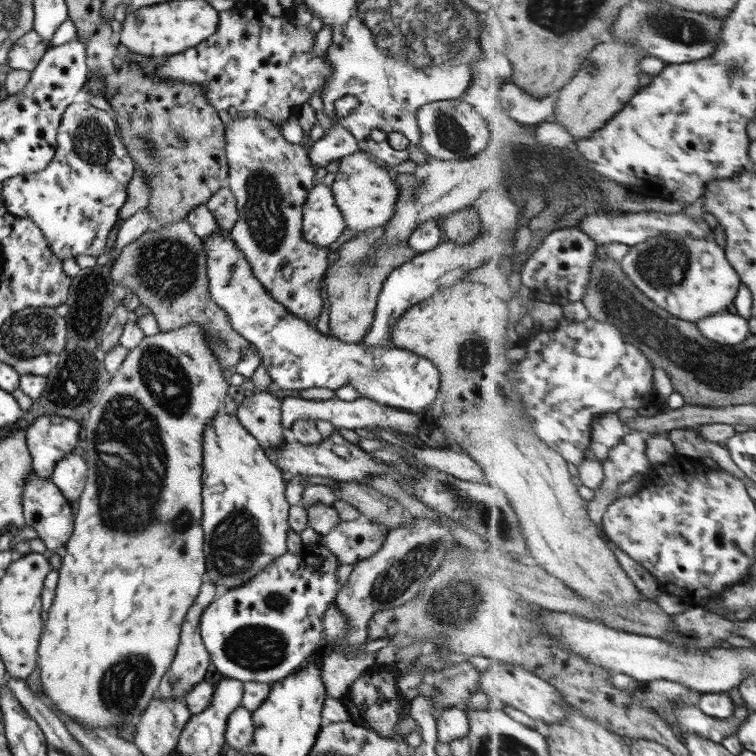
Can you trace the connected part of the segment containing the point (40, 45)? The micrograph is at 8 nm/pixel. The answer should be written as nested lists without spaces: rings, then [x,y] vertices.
[[[31,29],[29,32],[25,32],[21,38],[17,38],[15,44],[9,48],[5,65],[9,67],[9,70],[27,69],[27,71],[31,71],[47,49],[47,43],[41,41],[41,37]]]

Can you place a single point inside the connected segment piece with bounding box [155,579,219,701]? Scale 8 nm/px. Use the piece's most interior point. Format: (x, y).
(189, 666)

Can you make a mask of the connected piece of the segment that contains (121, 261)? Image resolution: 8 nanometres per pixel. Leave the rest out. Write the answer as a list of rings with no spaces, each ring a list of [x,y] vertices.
[[[183,219],[177,220],[168,226],[148,230],[141,233],[136,240],[121,247],[116,260],[111,263],[109,274],[115,289],[137,294],[140,304],[147,306],[153,314],[161,332],[176,330],[187,324],[198,324],[206,336],[207,345],[211,353],[217,357],[217,363],[222,369],[233,370],[237,361],[241,358],[240,348],[247,345],[237,332],[229,325],[227,314],[221,310],[209,296],[208,278],[206,276],[206,255],[200,240],[191,229],[191,226]]]

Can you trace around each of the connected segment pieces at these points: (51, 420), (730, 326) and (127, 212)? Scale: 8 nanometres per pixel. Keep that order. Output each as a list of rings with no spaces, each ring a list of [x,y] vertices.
[[[39,416],[32,420],[25,430],[25,444],[31,456],[30,468],[38,478],[50,479],[55,463],[67,453],[71,453],[75,445],[80,444],[77,439],[79,425],[63,416]]]
[[[729,312],[713,314],[697,322],[698,328],[711,341],[721,345],[744,344],[753,332],[749,324],[749,319]]]
[[[134,167],[134,171],[127,185],[126,189],[126,200],[118,213],[117,226],[122,222],[125,222],[127,218],[130,218],[138,212],[149,205],[149,200],[151,199],[149,181],[145,179],[145,173],[141,169]]]

